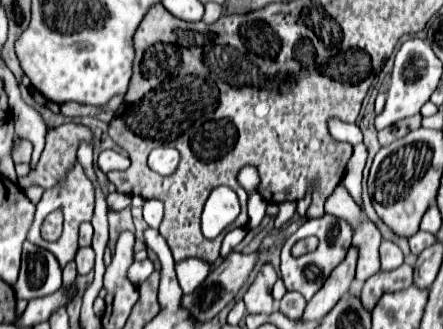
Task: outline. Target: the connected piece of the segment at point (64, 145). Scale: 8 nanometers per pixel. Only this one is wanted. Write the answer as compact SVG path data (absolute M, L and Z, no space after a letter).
M70 122L48 130L46 146L36 168L32 168L26 176L20 176L18 186L21 189L32 185L52 188L56 182L64 180L70 168L76 164L76 150L80 142L94 142L90 128L84 124Z

